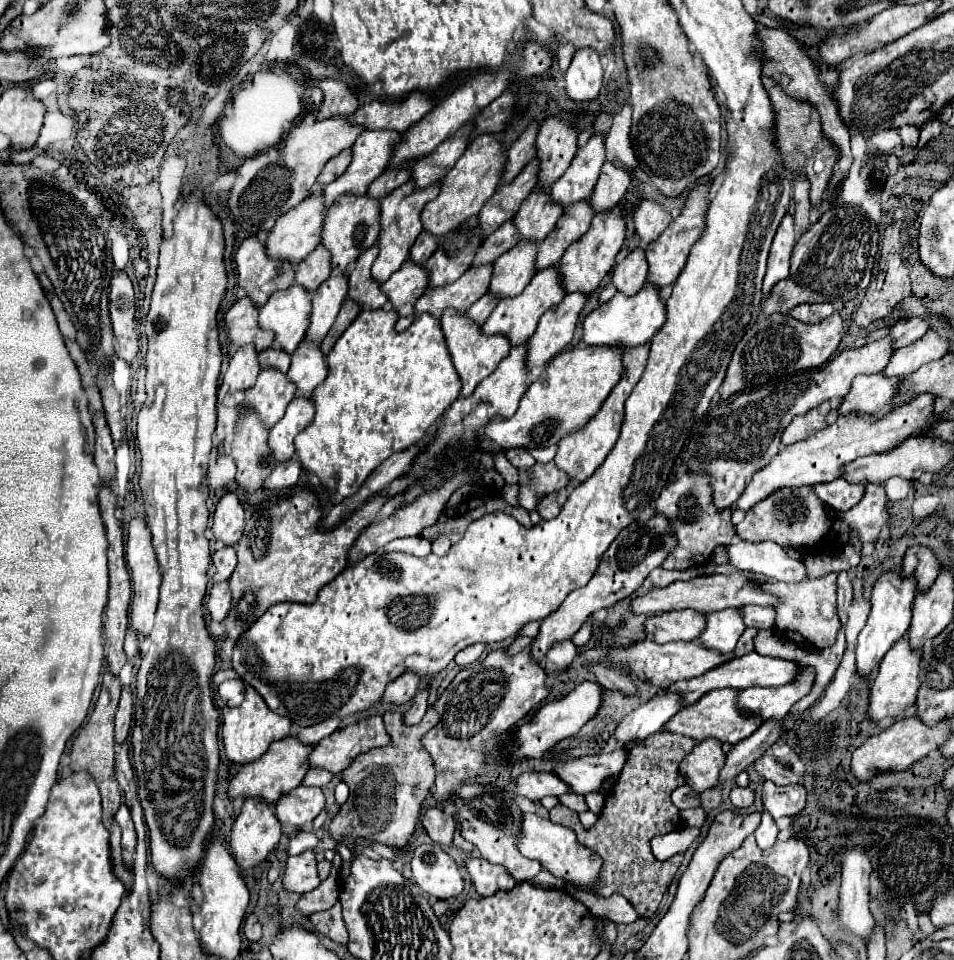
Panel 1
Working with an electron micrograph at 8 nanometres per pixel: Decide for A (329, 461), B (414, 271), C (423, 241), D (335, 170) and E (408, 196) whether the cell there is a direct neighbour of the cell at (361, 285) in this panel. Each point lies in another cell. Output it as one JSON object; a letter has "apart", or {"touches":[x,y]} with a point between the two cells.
{"A":{"touches":[371,309]},"B":{"touches":[383,293]},"C":"apart","D":"apart","E":{"touches":[372,265]}}

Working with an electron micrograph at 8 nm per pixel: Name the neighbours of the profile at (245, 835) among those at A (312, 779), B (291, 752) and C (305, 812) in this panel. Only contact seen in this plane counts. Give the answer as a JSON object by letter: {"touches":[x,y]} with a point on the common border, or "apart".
{"A":"apart","B":{"touches":[259,799]},"C":{"touches":[279,821]}}

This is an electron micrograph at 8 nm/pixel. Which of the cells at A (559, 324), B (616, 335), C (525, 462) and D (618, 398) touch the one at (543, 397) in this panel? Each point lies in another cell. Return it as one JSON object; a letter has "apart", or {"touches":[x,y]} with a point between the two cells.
{"A":{"touches":[557,354]},"B":{"touches":[605,345]},"C":{"touches":[517,447]},"D":{"touches":[603,402]}}

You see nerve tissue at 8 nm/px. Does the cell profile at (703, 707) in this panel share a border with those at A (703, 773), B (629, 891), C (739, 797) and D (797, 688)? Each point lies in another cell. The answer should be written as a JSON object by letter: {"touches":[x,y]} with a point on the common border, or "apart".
{"A":{"touches":[711,737]},"B":{"touches":[681,734]},"C":"apart","D":{"touches":[747,712]}}

